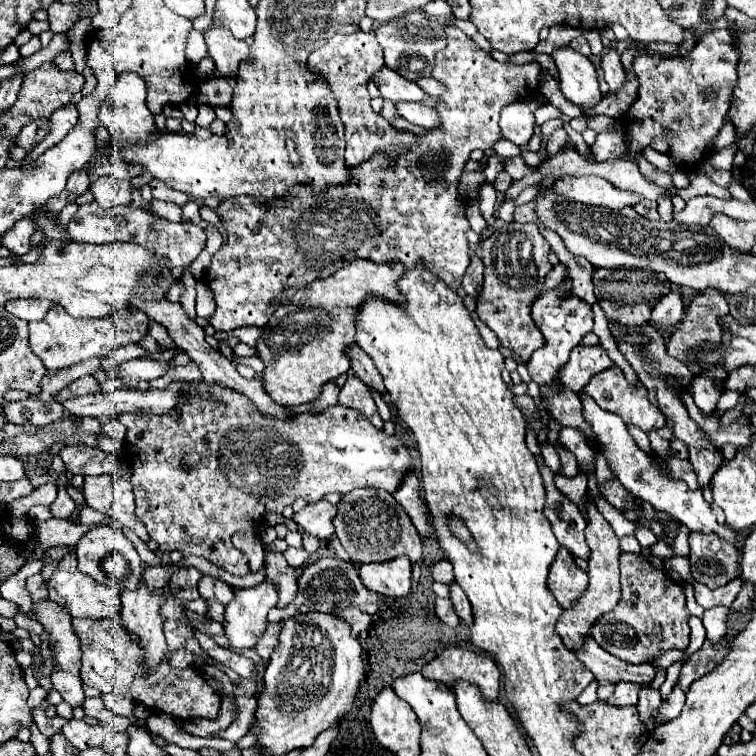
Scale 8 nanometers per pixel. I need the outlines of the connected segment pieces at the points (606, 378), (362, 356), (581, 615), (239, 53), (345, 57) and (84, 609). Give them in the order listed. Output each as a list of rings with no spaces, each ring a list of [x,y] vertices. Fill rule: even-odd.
[[[611,366],[609,370],[603,370],[601,374],[595,374],[589,384],[585,386],[585,392],[603,408],[609,412],[615,412],[623,418],[625,424],[633,424],[639,426],[645,432],[651,432],[653,428],[663,428],[665,426],[665,416],[661,414],[661,410],[657,410],[657,406],[653,406],[647,398],[647,390],[643,386],[643,382],[637,384],[629,384],[621,372],[619,366]]]
[[[351,346],[351,348],[349,348],[349,358],[353,360],[353,370],[355,370],[355,374],[357,374],[369,388],[373,388],[373,390],[379,392],[379,394],[385,394],[385,392],[387,392],[385,386],[383,386],[383,378],[381,378],[381,374],[379,374],[377,366],[375,366],[375,362],[373,362],[359,346]]]
[[[583,502],[583,516],[587,520],[587,528],[585,528],[585,538],[587,538],[587,544],[591,548],[591,556],[589,556],[589,568],[587,568],[587,574],[589,574],[589,586],[587,590],[583,592],[583,596],[571,606],[571,608],[565,608],[557,620],[557,634],[563,638],[565,646],[569,650],[577,650],[581,648],[583,644],[583,636],[589,634],[589,626],[593,626],[593,622],[613,610],[613,606],[617,606],[619,598],[621,598],[621,590],[619,590],[619,554],[621,554],[621,548],[619,548],[619,540],[615,536],[615,532],[611,530],[609,522],[599,514],[597,506],[591,504],[591,502]]]
[[[211,24],[209,30],[205,30],[205,42],[209,48],[209,56],[215,62],[219,76],[235,76],[239,70],[239,62],[245,60],[249,54],[247,42],[235,40],[233,34],[225,26]]]
[[[355,32],[355,34],[335,34],[329,38],[321,48],[311,52],[309,66],[317,70],[323,78],[329,80],[333,94],[337,94],[339,110],[341,110],[341,120],[345,122],[345,138],[347,138],[347,150],[345,150],[345,160],[349,166],[357,166],[365,160],[369,160],[373,154],[379,152],[389,152],[393,158],[397,158],[399,152],[407,150],[413,144],[413,134],[401,134],[399,130],[391,128],[391,124],[375,114],[369,104],[369,92],[367,84],[373,72],[377,72],[383,66],[383,54],[381,46],[377,46],[377,40],[373,38],[373,32]]]
[[[67,554],[61,558],[57,570],[47,582],[47,590],[49,590],[49,600],[65,606],[73,618],[119,618],[121,616],[121,594],[89,578],[89,574],[83,574],[77,568],[75,554]]]

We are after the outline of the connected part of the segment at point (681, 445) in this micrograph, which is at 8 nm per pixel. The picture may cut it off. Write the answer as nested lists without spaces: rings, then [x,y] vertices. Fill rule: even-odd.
[[[673,438],[673,440],[671,440],[671,448],[673,448],[673,458],[671,458],[671,460],[661,460],[661,464],[665,464],[667,470],[669,470],[673,476],[677,476],[677,478],[681,478],[683,482],[687,482],[689,488],[693,488],[693,490],[699,488],[701,484],[697,482],[697,474],[695,474],[693,466],[689,464],[689,450],[687,450],[685,442]]]

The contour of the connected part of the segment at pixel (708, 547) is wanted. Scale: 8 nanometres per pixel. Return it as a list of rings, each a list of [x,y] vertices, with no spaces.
[[[689,532],[691,574],[707,588],[719,588],[737,576],[739,552],[717,534]]]

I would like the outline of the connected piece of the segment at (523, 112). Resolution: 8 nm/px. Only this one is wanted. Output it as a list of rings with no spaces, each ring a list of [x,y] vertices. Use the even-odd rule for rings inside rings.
[[[519,100],[519,102],[505,106],[505,110],[501,112],[501,122],[499,122],[503,136],[517,146],[527,144],[529,138],[533,136],[533,124],[535,124],[533,112],[543,104],[547,102]]]

